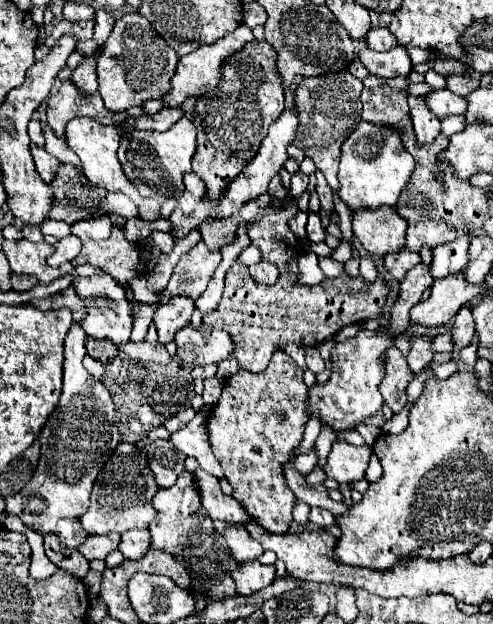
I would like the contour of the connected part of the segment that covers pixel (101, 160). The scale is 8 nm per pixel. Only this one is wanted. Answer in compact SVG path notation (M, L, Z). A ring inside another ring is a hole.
M72 119L68 123L68 127L66 127L66 143L80 157L80 161L82 161L82 173L86 175L86 179L92 185L104 187L110 193L122 191L124 195L128 195L136 203L140 219L144 219L144 221L156 221L156 219L160 219L160 207L152 207L148 203L148 199L144 199L138 193L136 185L126 179L126 175L122 171L122 165L118 163L116 151L120 147L120 141L122 141L122 133L116 127L104 127L104 125L96 123L94 119Z

